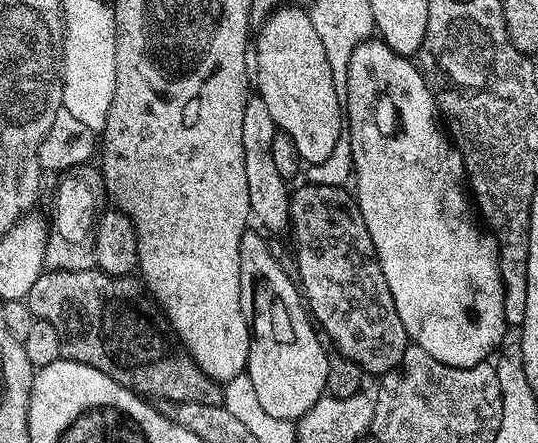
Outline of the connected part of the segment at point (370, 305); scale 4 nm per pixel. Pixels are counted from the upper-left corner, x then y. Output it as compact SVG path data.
M309 182L302 186L294 188L291 197L289 235L295 238L295 263L299 266L301 283L303 278L306 306L329 343L331 338L330 346L334 350L356 363L368 376L382 377L399 364L409 340L405 325L401 325L401 317L397 317L397 305L393 305L389 281L385 281L385 273L381 273L381 261L375 252L373 237L369 237L369 229L365 229L365 217L361 217L359 202L346 186Z

